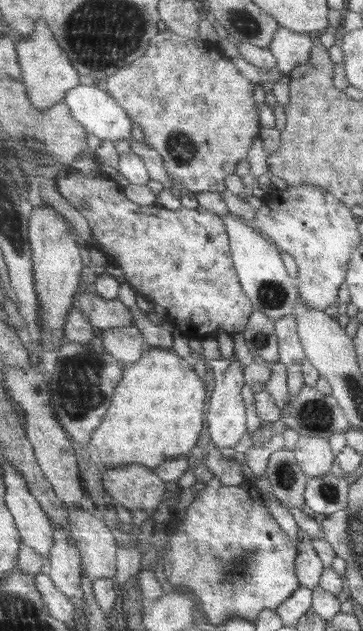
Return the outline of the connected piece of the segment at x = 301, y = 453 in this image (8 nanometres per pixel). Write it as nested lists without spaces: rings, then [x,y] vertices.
[[[299,436],[294,452],[301,469],[310,478],[327,475],[335,463],[336,455],[328,438]]]

